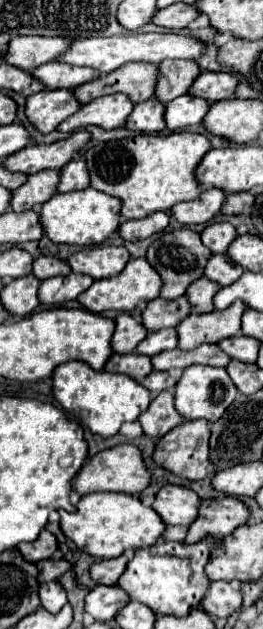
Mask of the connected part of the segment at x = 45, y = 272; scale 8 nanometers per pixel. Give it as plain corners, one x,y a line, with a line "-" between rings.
39,256
39,258
33,262
33,274
35,274
39,280
51,278
51,276
67,276
69,272
71,272
69,264
67,264
65,260
59,260
59,258

